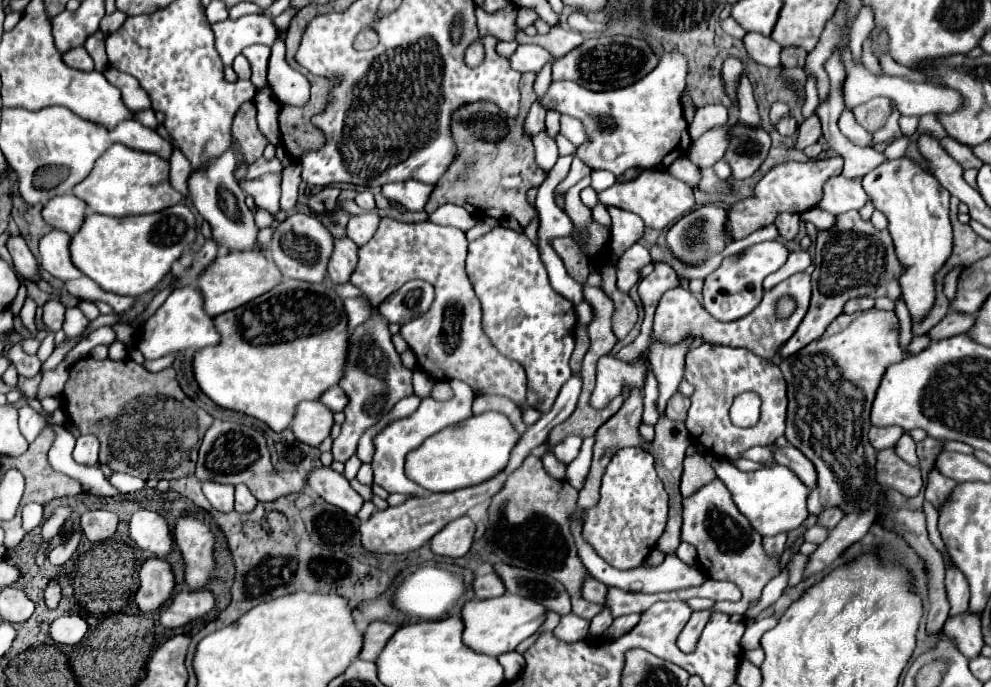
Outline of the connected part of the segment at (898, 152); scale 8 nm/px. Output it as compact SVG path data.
M904 135L902 139L898 139L896 143L892 143L892 145L888 145L886 147L886 159L902 159L904 155L906 155L906 149L908 149L908 143L910 143L910 137L908 135Z

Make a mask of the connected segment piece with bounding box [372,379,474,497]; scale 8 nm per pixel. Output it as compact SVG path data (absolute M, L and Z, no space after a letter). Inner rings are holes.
M452 379L450 385L454 391L452 399L448 399L448 401L436 401L432 397L422 399L420 407L412 415L398 419L398 421L392 421L380 433L376 433L376 437L374 437L376 451L374 451L374 461L372 461L374 483L384 487L388 493L402 493L402 495L412 495L412 497L426 497L428 495L428 491L424 487L420 487L418 483L414 483L412 479L406 477L404 461L406 461L406 455L410 451L414 451L416 447L420 447L424 443L424 439L428 439L430 435L472 417L472 409L470 409L470 403L474 399L472 389L466 383L460 383L456 379Z

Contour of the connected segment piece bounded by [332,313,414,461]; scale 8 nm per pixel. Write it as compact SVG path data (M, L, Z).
M376 313L370 321L356 327L350 333L350 351L348 351L348 363L344 369L344 377L340 381L340 387L350 397L348 407L344 409L346 421L342 425L342 435L334 439L334 459L346 461L356 453L358 441L366 429L376 425L400 399L412 395L412 371L406 369L400 363L400 355L396 353L388 323Z

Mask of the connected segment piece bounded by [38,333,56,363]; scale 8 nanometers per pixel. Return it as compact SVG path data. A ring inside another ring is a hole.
M48 333L46 335L46 339L42 341L42 345L40 345L40 349L38 349L38 359L44 363L50 355L52 355L52 351L54 351L54 333Z

